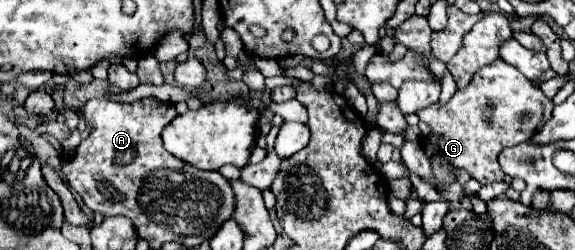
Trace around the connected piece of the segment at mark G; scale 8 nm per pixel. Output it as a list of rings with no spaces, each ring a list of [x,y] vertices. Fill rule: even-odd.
[[[497,59],[481,67],[471,83],[457,89],[445,105],[433,103],[417,111],[417,117],[427,123],[431,131],[429,137],[421,141],[433,169],[433,179],[425,179],[425,183],[431,187],[451,185],[455,183],[457,169],[467,171],[481,185],[503,181],[505,173],[497,165],[497,155],[505,147],[529,141],[545,121],[551,119],[551,109],[551,101],[539,93],[539,87],[505,61]],[[543,101],[547,103],[547,109],[543,107]]]

